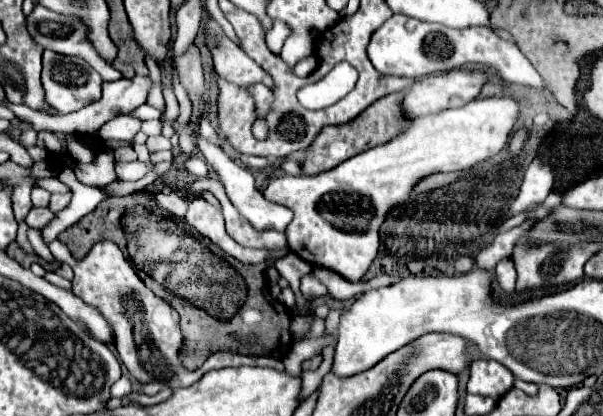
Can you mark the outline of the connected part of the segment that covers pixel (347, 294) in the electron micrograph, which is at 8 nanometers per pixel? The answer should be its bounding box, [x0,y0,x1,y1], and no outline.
[313,269,399,301]

